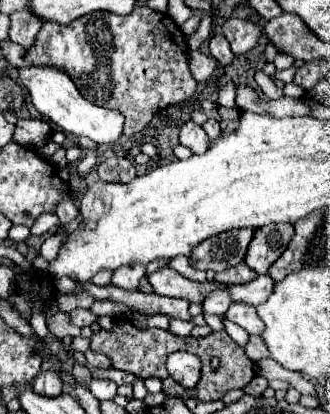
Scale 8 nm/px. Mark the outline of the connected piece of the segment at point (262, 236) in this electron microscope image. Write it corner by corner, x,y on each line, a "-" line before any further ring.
270,224
256,230
244,262
258,274
266,274
276,258
282,256
294,234
292,224

